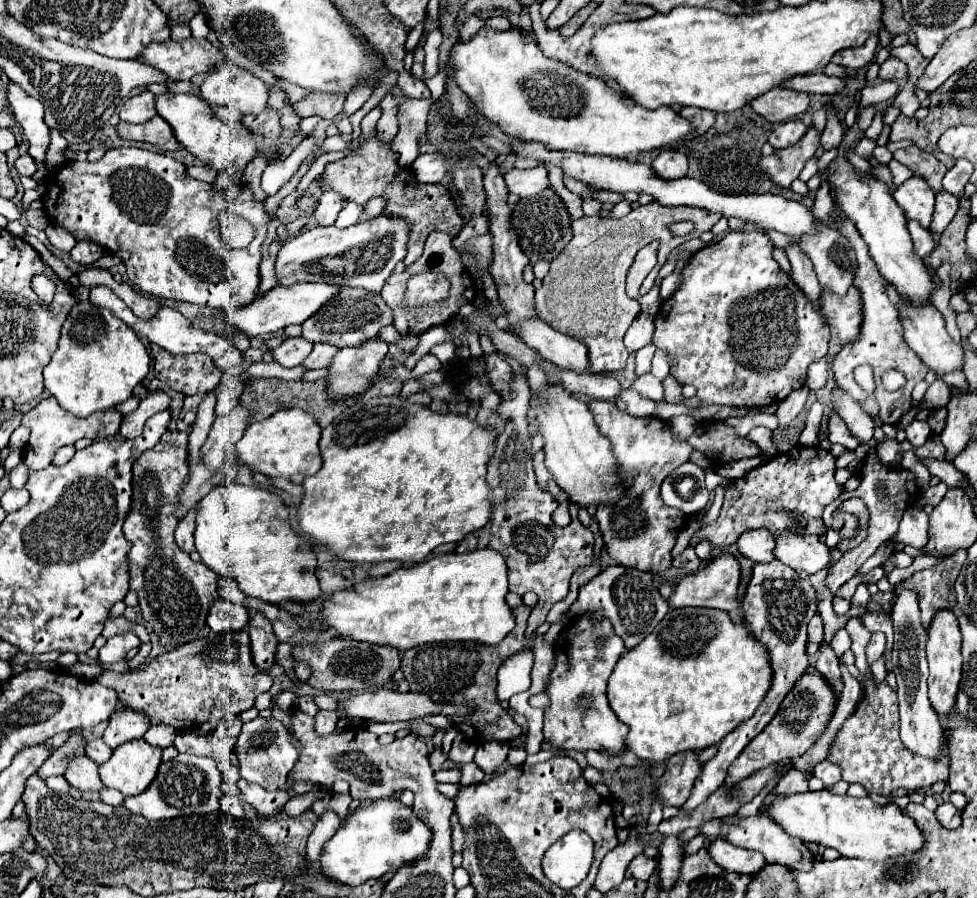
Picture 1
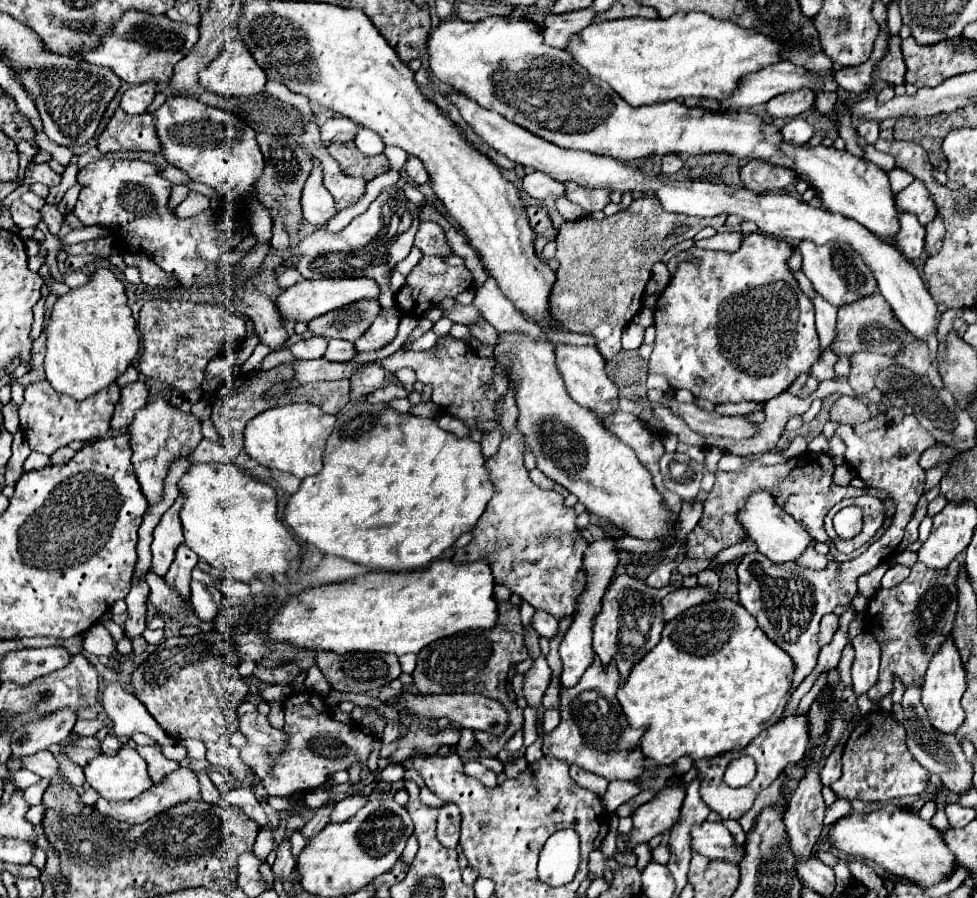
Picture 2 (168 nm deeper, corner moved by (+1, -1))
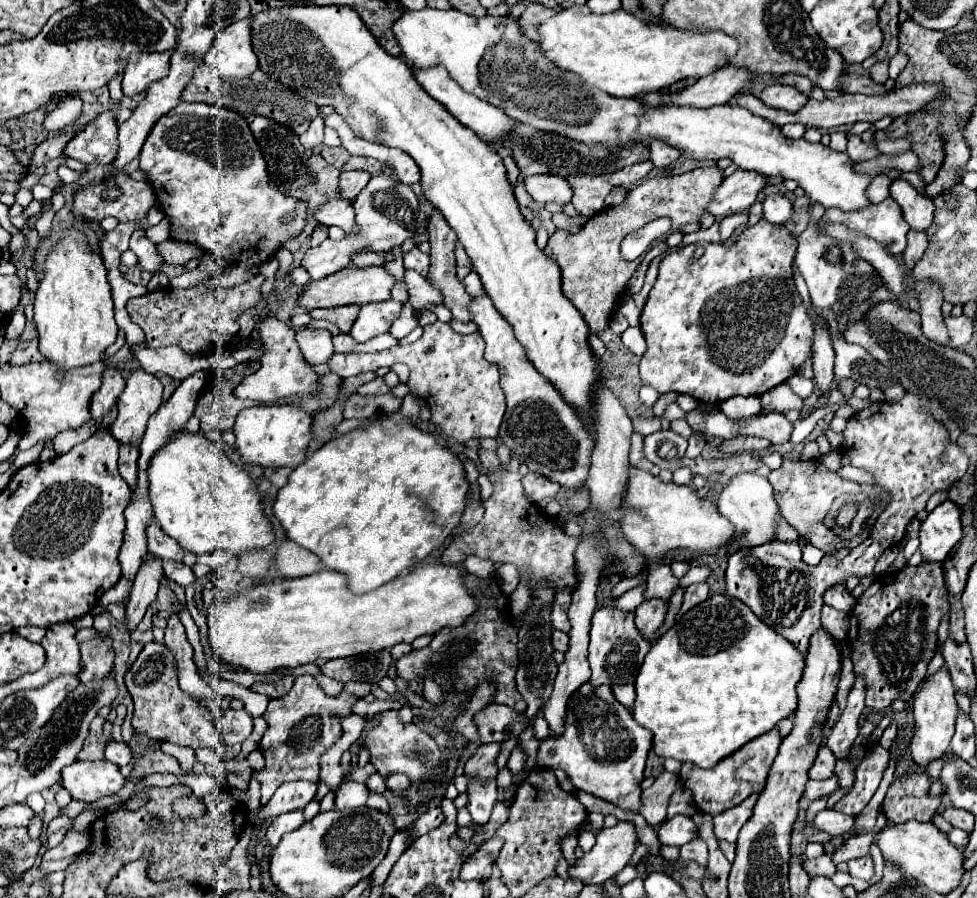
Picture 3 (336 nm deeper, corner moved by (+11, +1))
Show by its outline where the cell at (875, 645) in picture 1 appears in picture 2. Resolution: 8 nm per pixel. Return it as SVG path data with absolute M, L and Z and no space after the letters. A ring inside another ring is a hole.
M862 631L852 641L856 657L852 663L852 681L856 695L866 693L878 679L878 665L880 665L880 647L870 637L870 633Z

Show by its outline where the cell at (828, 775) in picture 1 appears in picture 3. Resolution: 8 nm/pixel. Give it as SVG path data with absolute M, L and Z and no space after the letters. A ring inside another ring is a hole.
M820 747L818 755L814 759L814 765L808 771L810 779L828 779L834 775L834 765L836 765L836 757L828 747Z

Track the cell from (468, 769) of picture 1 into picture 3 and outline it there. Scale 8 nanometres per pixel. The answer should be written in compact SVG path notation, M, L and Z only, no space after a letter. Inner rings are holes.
M468 779L468 805L466 809L472 815L474 823L488 823L490 815L492 815L492 807L496 803L496 779L490 779L486 783L476 781L476 779Z

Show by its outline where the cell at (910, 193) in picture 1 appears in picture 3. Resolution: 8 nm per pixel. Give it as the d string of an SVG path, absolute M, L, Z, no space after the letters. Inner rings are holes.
M902 179L894 181L890 187L890 195L900 205L904 221L910 225L910 229L926 231L932 225L934 217L932 199L926 199L922 193L918 193L908 181Z

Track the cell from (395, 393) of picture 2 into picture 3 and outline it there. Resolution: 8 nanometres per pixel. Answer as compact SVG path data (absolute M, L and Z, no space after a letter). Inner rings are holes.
M376 377L370 383L364 383L356 389L356 393L360 393L360 395L382 395L382 393L388 393L388 391L390 391L390 387L384 383L382 377Z

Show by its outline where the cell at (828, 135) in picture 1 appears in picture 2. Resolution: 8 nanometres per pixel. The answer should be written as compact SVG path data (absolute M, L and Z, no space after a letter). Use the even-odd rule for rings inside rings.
M816 91L816 109L822 113L822 115L826 115L826 117L830 117L834 123L838 123L838 117L834 115L834 105L836 105L836 93L832 91L832 93L826 93L826 91Z

